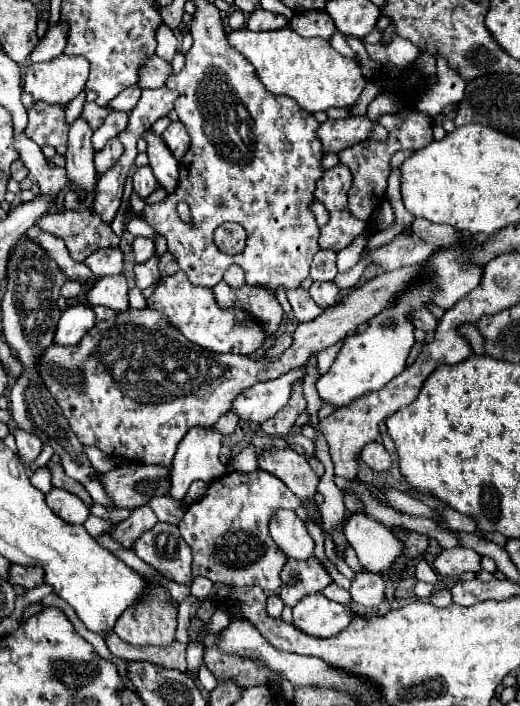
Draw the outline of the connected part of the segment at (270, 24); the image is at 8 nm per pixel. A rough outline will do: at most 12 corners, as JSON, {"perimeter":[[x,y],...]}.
{"perimeter":[[260,8],[250,14],[246,28],[280,30],[286,16]]}

